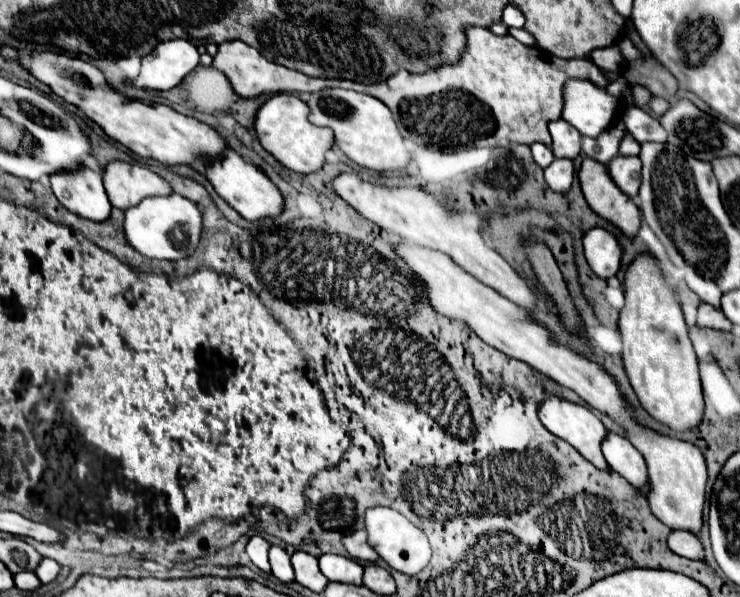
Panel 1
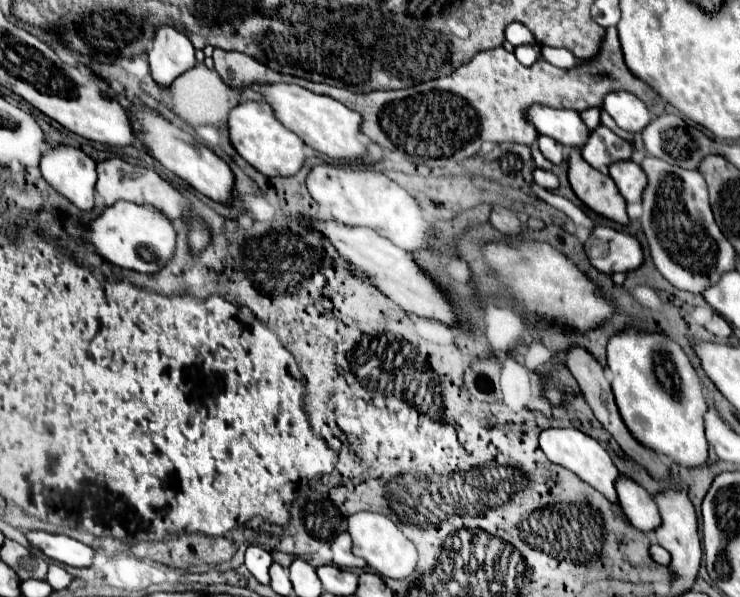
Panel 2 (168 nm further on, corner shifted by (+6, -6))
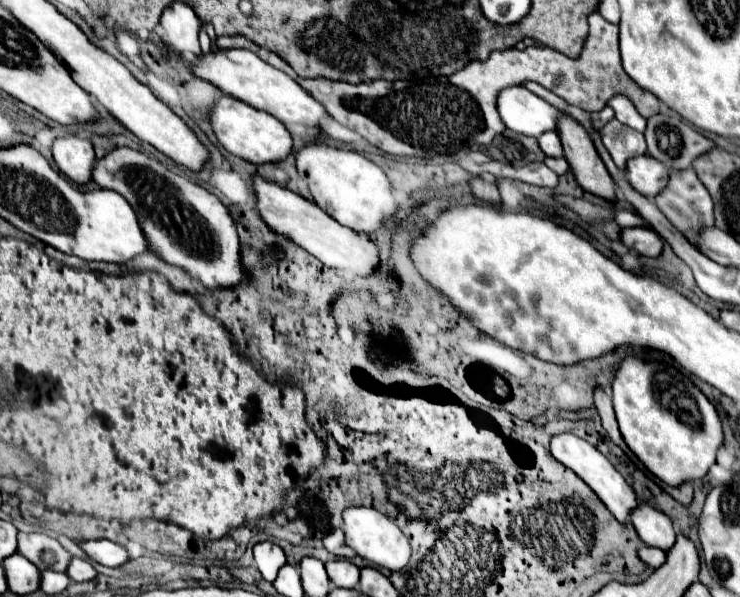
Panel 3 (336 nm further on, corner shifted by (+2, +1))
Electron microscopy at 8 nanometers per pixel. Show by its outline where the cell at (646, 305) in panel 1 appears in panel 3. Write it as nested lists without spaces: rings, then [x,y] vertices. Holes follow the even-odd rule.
[[[629,355],[619,367],[611,391],[615,415],[627,447],[657,479],[671,487],[679,487],[687,481],[697,481],[707,475],[709,467],[715,463],[717,449],[723,445],[721,421],[715,407],[685,373],[667,361],[643,361],[637,355]]]

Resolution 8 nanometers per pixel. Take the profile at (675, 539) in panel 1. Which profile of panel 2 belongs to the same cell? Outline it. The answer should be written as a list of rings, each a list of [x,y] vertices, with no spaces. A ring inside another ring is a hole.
[[[653,544],[649,552],[651,552],[651,558],[653,558],[655,562],[659,562],[659,564],[663,564],[663,566],[669,566],[669,564],[671,564],[671,554],[669,554],[667,550],[663,550],[663,546]]]

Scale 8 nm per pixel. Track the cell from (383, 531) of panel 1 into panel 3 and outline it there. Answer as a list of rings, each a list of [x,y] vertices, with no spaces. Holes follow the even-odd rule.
[[[349,507],[343,511],[343,533],[345,533],[345,543],[363,559],[371,561],[373,565],[389,571],[401,571],[409,557],[411,557],[411,547],[401,529],[383,513],[379,513],[373,507]]]

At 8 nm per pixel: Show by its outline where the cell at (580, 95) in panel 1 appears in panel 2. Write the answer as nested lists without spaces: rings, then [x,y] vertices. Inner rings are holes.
[[[531,106],[527,118],[533,120],[539,134],[551,136],[567,148],[581,148],[589,140],[589,128],[577,110],[555,110],[549,106]]]

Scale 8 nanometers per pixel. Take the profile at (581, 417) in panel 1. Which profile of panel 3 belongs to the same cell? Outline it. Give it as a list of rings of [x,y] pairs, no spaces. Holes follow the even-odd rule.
[[[561,433],[555,435],[551,439],[551,455],[563,463],[565,467],[569,467],[577,477],[585,479],[585,483],[591,487],[591,491],[603,501],[603,505],[611,511],[611,515],[619,521],[619,523],[627,523],[631,511],[639,505],[633,489],[627,485],[627,481],[619,475],[619,471],[611,465],[611,461],[607,457],[603,457],[591,443],[587,443],[581,437],[575,437],[571,433]]]

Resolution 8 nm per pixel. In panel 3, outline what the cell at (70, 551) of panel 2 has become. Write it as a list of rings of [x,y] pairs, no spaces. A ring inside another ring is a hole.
[[[107,539],[85,541],[85,543],[79,543],[79,545],[91,559],[95,559],[97,563],[101,563],[105,567],[121,567],[123,563],[129,561],[127,549],[121,547],[119,543],[113,543],[113,541],[107,541]]]

